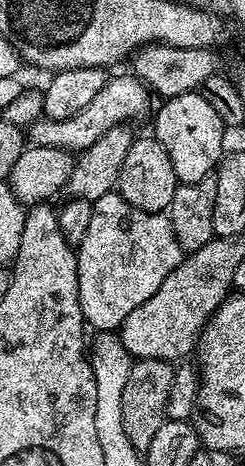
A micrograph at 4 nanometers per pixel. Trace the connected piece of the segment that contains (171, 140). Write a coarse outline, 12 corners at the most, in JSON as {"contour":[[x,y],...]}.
{"contour":[[196,90],[162,102],[153,127],[178,183],[223,158],[225,122]]}

